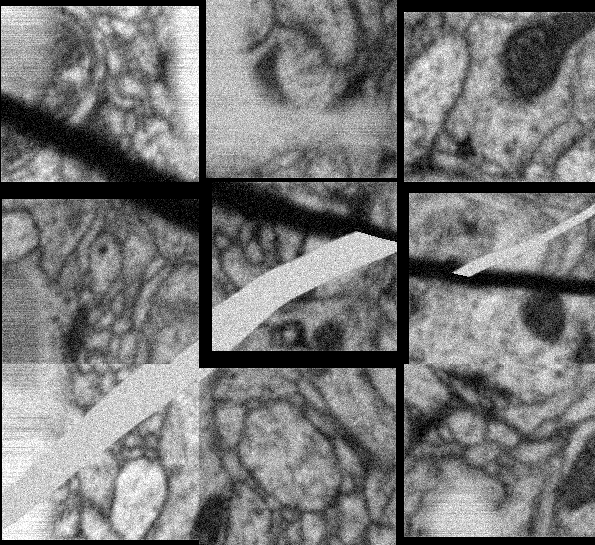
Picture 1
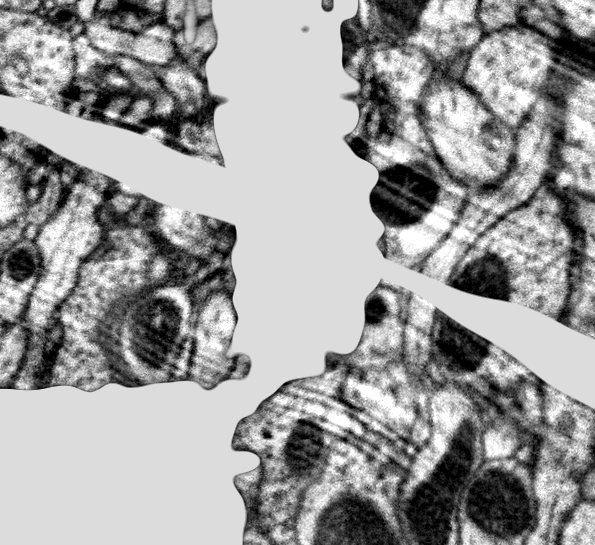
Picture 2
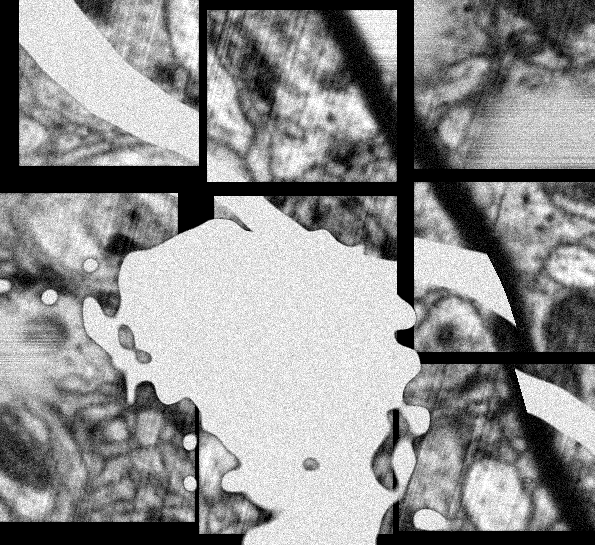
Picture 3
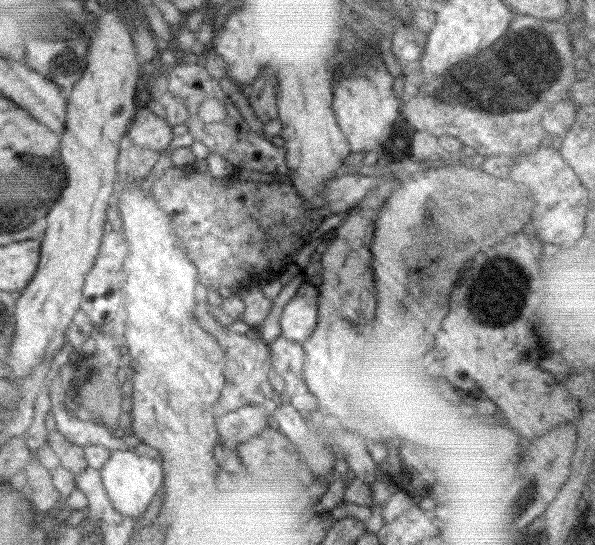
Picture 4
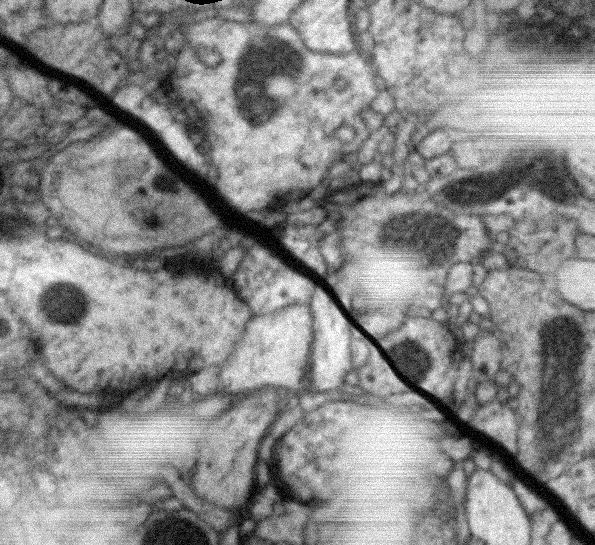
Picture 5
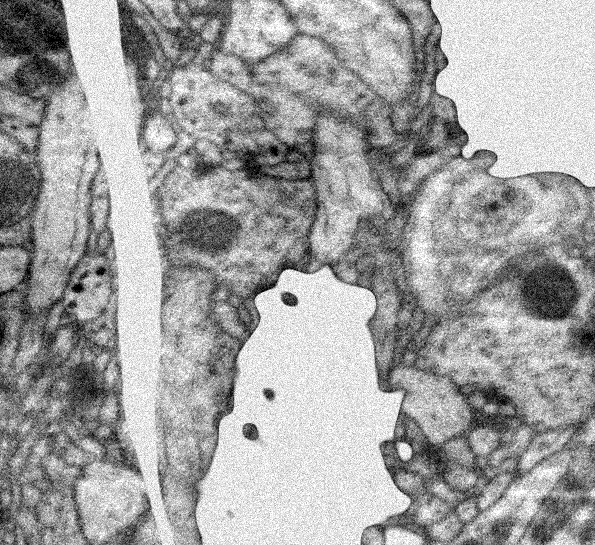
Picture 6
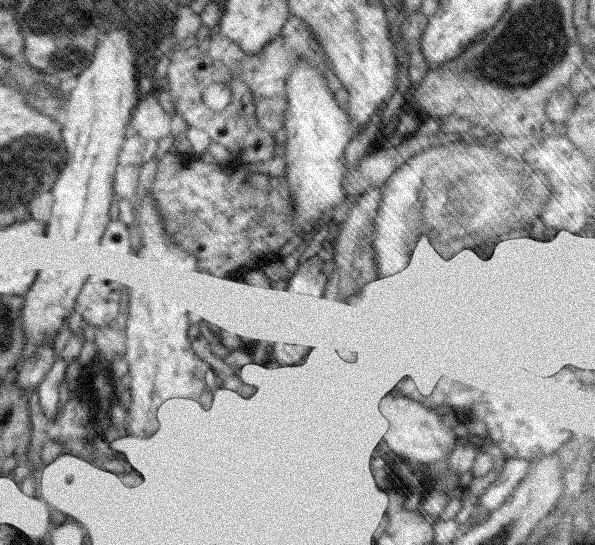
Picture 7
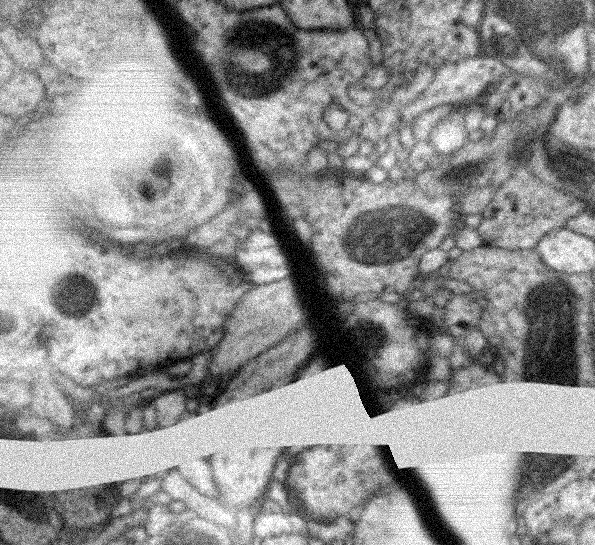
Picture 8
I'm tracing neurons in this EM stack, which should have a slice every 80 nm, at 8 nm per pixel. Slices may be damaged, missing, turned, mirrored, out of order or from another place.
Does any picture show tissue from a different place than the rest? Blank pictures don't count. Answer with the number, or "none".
2

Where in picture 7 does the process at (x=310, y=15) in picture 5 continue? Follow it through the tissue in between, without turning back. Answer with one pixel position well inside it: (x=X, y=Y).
(x=256, y=14)

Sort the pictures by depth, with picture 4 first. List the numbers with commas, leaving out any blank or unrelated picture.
4, 7, 6, 1, 3, 8, 5

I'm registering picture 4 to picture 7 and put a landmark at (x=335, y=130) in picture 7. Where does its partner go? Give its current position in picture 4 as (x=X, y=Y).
(x=331, y=145)

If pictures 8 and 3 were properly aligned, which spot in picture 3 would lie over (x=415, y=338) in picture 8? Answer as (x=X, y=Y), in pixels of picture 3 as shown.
(x=493, y=345)

